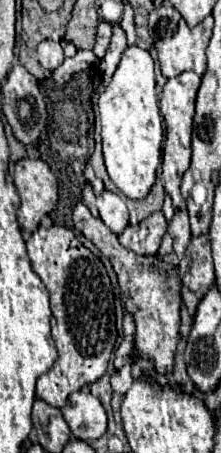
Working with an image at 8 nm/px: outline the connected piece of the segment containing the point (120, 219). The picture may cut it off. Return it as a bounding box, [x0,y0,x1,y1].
[97,190,129,234]

